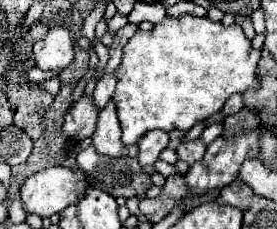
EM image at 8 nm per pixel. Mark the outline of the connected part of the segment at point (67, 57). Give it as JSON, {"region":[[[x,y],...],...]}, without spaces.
{"region":[[[52,27],[46,39],[34,43],[34,63],[40,71],[62,71],[74,59],[72,33],[64,27]]]}

